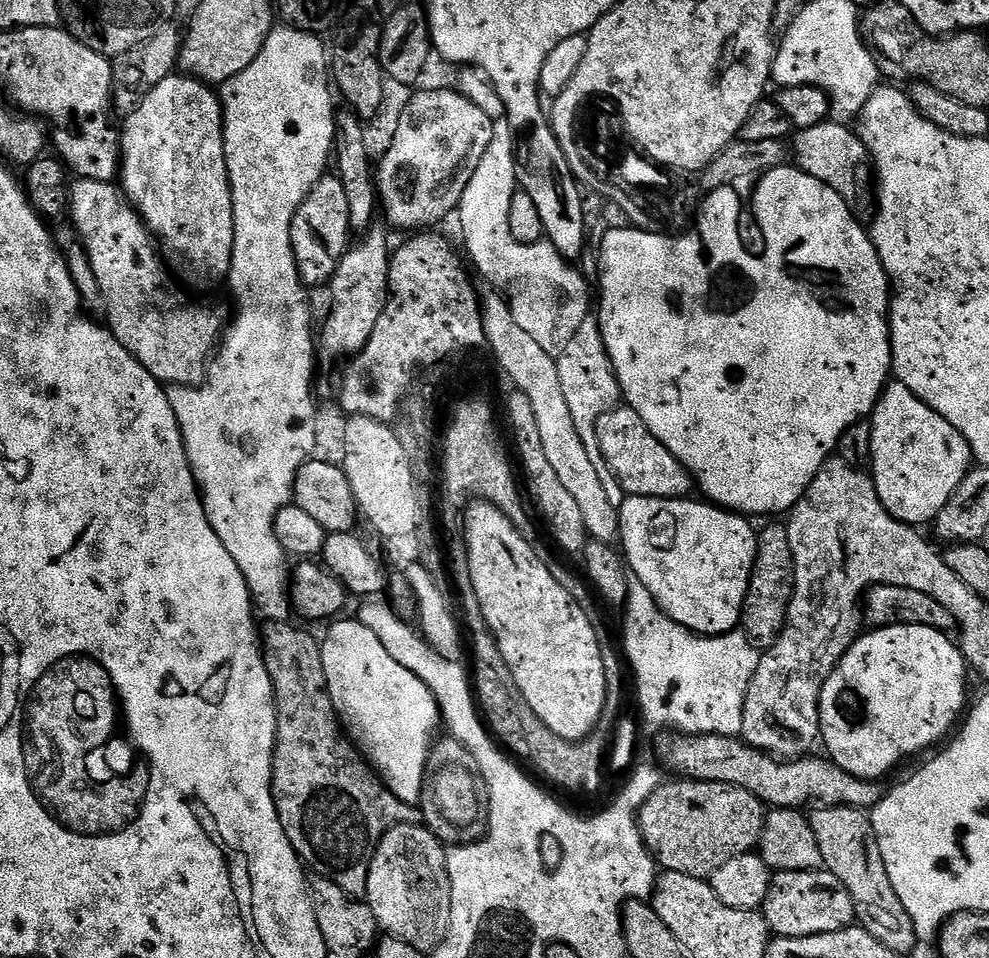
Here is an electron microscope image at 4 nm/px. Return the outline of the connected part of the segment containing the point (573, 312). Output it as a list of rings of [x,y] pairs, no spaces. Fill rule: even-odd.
[[[503,119],[493,121],[492,134],[488,153],[478,162],[460,199],[458,217],[464,231],[464,244],[468,247],[467,259],[472,259],[477,270],[492,283],[489,285],[502,293],[518,326],[522,326],[542,350],[559,354],[566,342],[574,338],[578,326],[589,319],[588,284],[572,265],[575,263],[569,262],[547,238],[534,245],[522,245],[511,237],[508,218],[514,193],[516,134],[513,129],[506,129]]]

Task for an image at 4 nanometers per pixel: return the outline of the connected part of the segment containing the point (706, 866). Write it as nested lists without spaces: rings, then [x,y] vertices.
[[[672,778],[658,785],[638,813],[640,833],[652,857],[665,872],[708,880],[730,858],[753,851],[764,833],[766,806],[742,786]]]

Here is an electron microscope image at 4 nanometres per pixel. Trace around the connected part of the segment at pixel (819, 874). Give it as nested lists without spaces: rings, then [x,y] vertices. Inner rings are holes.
[[[827,870],[776,872],[762,905],[764,921],[777,937],[806,938],[853,927],[856,920],[854,898],[838,878]]]

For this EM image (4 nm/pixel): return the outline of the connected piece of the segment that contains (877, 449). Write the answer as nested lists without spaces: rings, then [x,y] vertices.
[[[898,382],[884,385],[880,399],[870,413],[870,423],[870,475],[882,506],[903,524],[931,525],[942,506],[950,502],[950,494],[958,490],[962,478],[966,478],[973,467],[972,451],[966,438],[962,438],[942,414],[926,406],[926,402]]]

